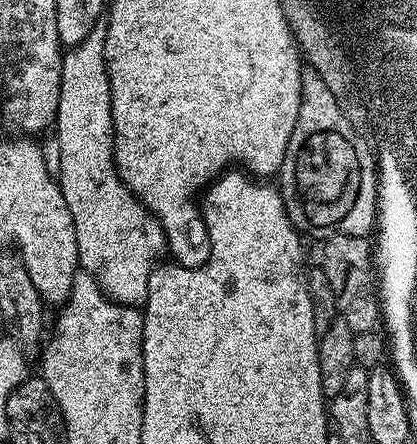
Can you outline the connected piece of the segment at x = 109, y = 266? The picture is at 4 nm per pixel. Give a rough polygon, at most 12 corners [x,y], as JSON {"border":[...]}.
{"border":[[103,18],[61,63],[53,126],[80,266],[142,306],[159,218],[119,177]]}

